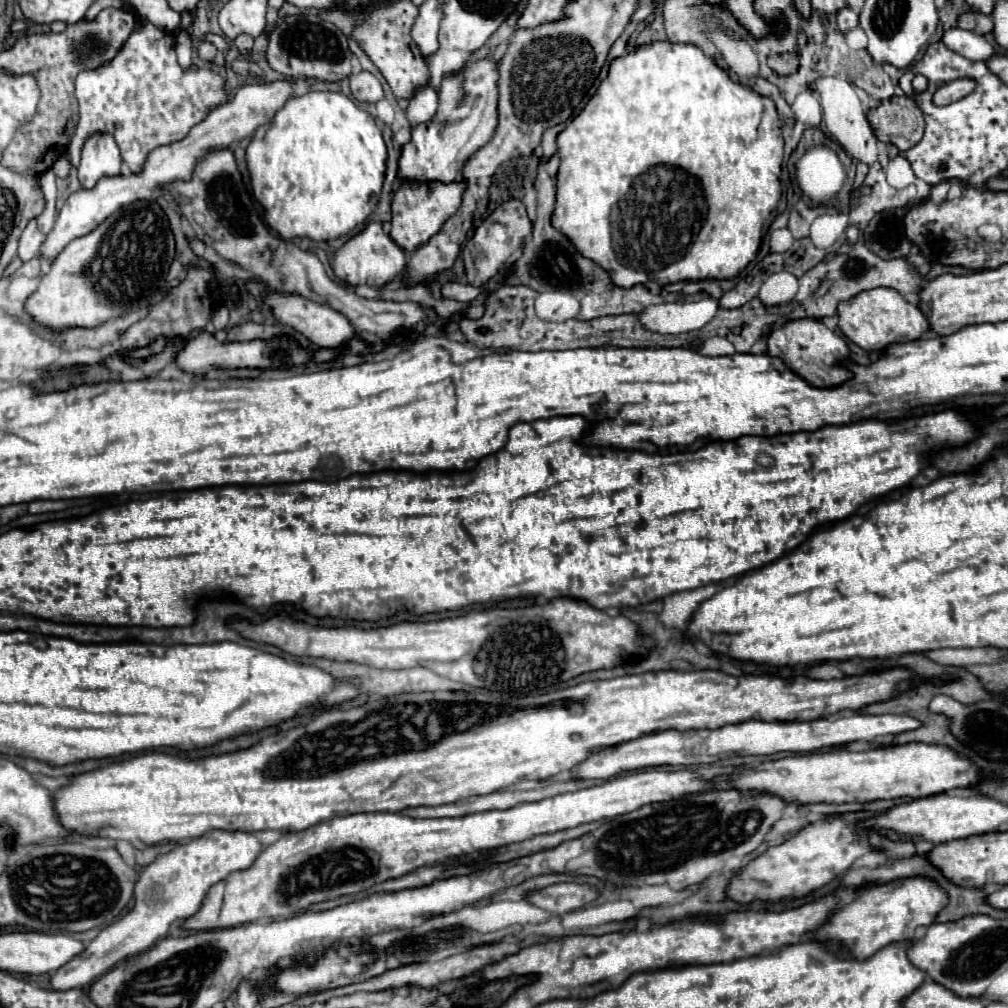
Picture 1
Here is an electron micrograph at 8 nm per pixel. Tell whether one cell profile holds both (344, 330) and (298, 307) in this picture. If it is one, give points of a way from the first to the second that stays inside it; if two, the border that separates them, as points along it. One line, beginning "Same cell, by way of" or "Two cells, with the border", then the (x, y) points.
Same cell, by way of (336, 332), (316, 322)

